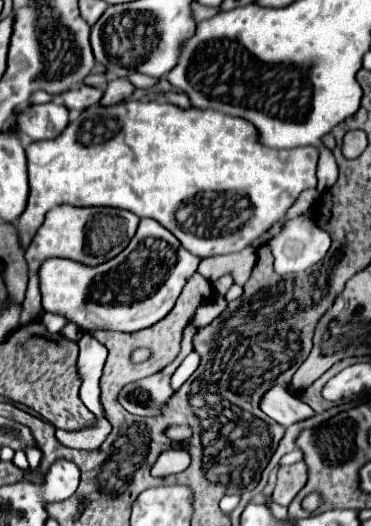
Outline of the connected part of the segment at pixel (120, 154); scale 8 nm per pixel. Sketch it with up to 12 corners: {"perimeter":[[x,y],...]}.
{"perimeter":[[91,105],[25,149],[27,247],[55,205],[235,253],[317,187],[315,147],[239,117]]}

